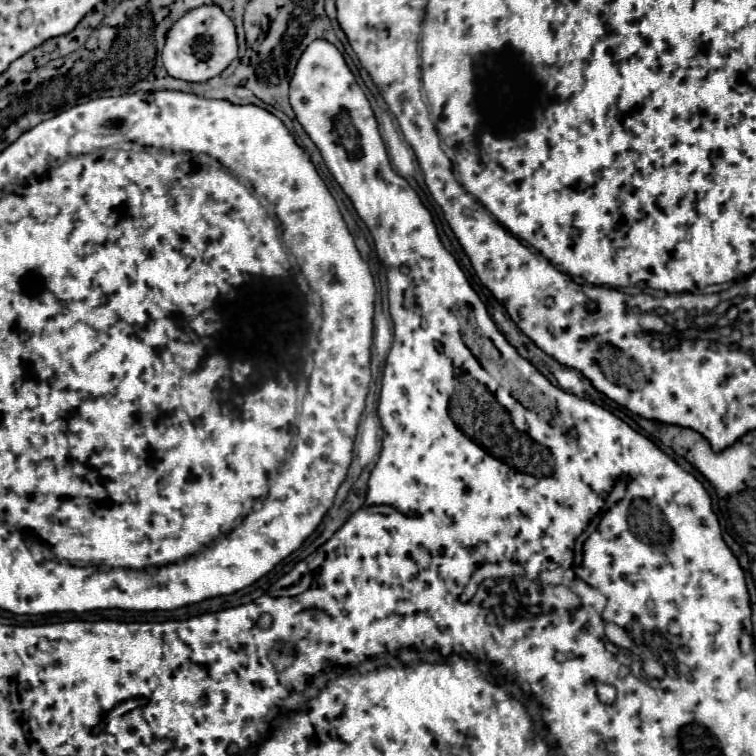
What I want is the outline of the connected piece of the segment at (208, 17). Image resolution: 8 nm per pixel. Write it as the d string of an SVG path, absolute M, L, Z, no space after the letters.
M201 5L187 11L167 33L163 63L171 77L183 81L207 81L219 75L237 57L237 35L233 21L217 5Z

